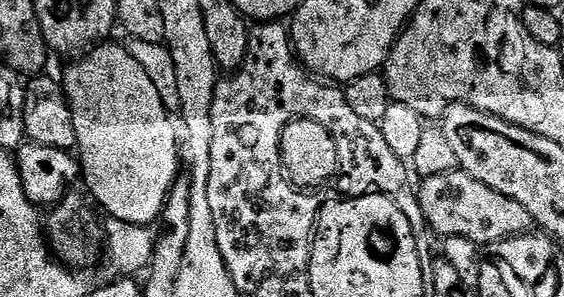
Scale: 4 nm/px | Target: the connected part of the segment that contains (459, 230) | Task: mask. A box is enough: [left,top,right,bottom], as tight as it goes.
[419,166,523,238]

